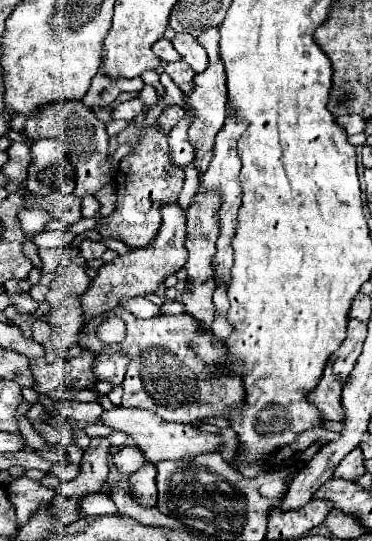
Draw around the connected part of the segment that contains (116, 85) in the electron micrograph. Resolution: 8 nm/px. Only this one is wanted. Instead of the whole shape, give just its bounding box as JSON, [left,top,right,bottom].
[83,72,143,106]

